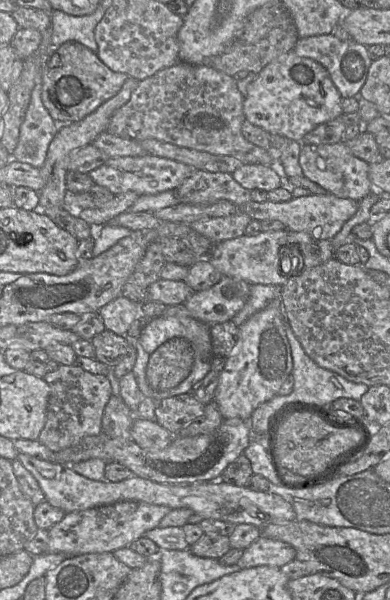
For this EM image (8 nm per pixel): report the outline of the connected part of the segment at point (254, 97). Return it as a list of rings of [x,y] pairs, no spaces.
[[[289,51],[266,65],[247,86],[243,112],[247,121],[270,134],[301,141],[318,125],[340,118],[341,100],[328,71],[320,63]]]

